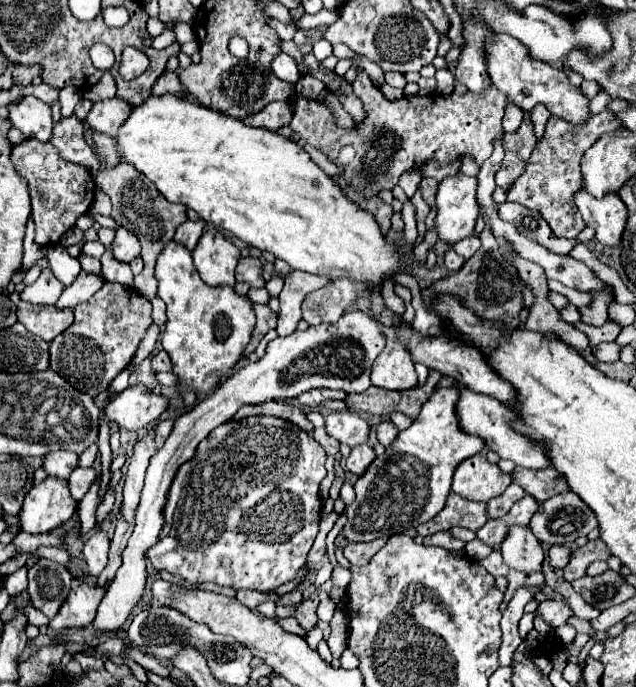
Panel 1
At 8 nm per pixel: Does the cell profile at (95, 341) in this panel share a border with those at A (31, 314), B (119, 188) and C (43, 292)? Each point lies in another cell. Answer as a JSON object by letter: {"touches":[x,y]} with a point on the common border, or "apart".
{"A":{"touches":[65,328]},"B":{"touches":[141,295]},"C":"apart"}

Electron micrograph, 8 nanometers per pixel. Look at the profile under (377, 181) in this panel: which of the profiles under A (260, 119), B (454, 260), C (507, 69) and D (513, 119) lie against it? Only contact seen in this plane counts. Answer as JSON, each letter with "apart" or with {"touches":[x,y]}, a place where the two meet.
{"A":{"touches":[292,112]},"B":"apart","C":{"touches":[501,91]},"D":{"touches":[502,117]}}

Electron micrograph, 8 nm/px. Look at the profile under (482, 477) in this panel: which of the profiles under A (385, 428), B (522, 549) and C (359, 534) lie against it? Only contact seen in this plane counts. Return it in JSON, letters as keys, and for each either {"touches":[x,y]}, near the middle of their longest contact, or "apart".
{"A":"apart","B":"apart","C":{"touches":[459,464]}}

